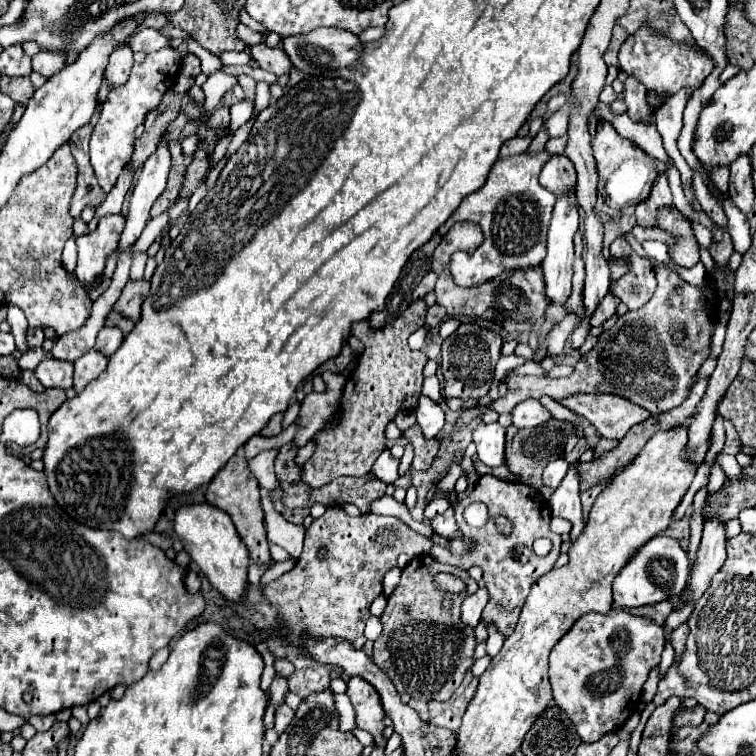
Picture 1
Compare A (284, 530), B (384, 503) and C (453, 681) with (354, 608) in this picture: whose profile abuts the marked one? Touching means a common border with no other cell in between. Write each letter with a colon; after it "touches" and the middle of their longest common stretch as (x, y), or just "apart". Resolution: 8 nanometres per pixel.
A: touches (303, 543)
B: touches (392, 515)
C: touches (419, 554)

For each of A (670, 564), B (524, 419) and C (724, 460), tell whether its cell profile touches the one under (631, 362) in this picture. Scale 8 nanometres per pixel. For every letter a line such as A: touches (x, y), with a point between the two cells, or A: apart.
A: apart
B: touches (522, 401)
C: apart

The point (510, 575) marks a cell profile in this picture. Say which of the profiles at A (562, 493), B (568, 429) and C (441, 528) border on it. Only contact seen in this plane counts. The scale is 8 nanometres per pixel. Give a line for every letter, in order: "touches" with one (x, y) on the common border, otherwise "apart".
A: touches (550, 508)
B: touches (530, 485)
C: touches (457, 525)

